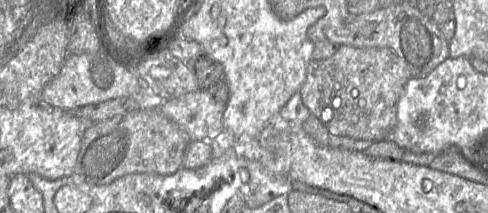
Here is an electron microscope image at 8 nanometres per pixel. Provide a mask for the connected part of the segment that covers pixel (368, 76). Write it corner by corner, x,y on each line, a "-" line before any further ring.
338,46
336,52
323,60
312,59
307,66
306,80
299,93
304,105
328,130
338,136
360,140
381,141
390,138
396,126
399,98
412,76
404,61
386,48

